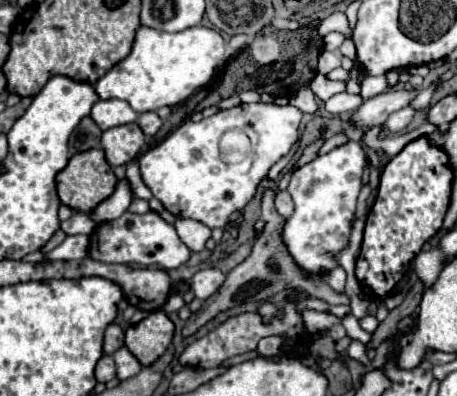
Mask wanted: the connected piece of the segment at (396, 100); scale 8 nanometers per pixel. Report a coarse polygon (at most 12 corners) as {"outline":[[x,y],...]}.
{"outline":[[417,88],[385,90],[351,116],[357,126],[383,126],[411,106]]}

